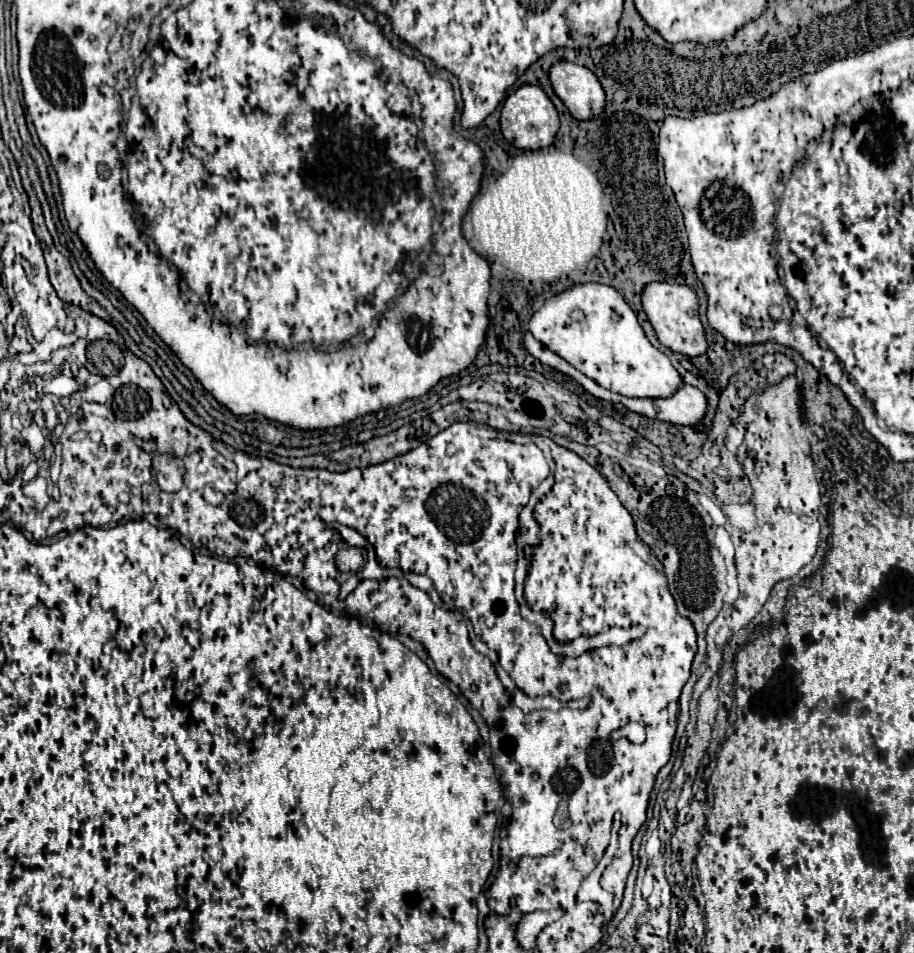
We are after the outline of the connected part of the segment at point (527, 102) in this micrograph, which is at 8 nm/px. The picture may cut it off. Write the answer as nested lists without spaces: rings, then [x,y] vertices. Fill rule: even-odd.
[[[520,86],[514,94],[510,94],[504,100],[500,126],[502,126],[504,138],[510,140],[516,148],[538,150],[538,148],[552,144],[552,140],[560,128],[560,120],[558,120],[558,112],[556,112],[552,100],[546,96],[546,92],[540,86]]]

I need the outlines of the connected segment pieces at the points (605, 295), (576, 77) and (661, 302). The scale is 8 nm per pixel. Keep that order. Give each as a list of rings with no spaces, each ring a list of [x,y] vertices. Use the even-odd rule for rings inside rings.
[[[598,282],[574,284],[572,288],[548,298],[542,304],[542,308],[532,314],[528,330],[538,342],[542,342],[546,348],[562,356],[566,362],[570,362],[574,368],[578,368],[580,372],[584,372],[588,378],[592,378],[610,392],[618,392],[628,398],[666,398],[672,396],[682,384],[680,374],[672,366],[670,358],[650,344],[632,308],[608,284],[598,284]]]
[[[562,60],[550,68],[550,82],[576,120],[594,120],[602,116],[606,94],[588,68]]]
[[[650,282],[642,290],[642,308],[658,336],[658,340],[672,352],[684,356],[700,356],[706,352],[708,342],[704,336],[702,322],[698,318],[698,300],[696,292],[684,284],[670,282]]]

